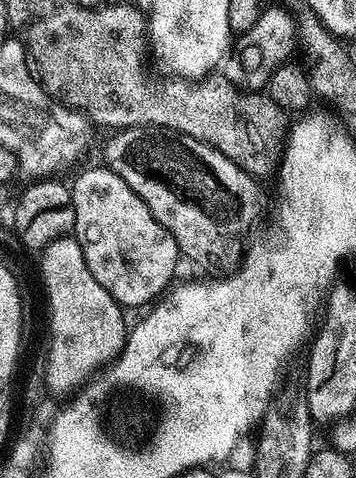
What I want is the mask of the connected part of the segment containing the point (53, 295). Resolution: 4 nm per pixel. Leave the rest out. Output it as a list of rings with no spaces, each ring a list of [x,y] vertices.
[[[75,236],[58,238],[42,250],[39,257],[40,277],[44,280],[44,293],[48,296],[48,329],[52,332],[52,338],[48,341],[48,362],[42,365],[44,383],[49,394],[72,395],[120,356],[126,336],[125,310],[113,299],[110,291],[106,291],[106,287],[102,287],[102,283],[90,275],[90,267],[86,267],[82,247],[76,242]]]

